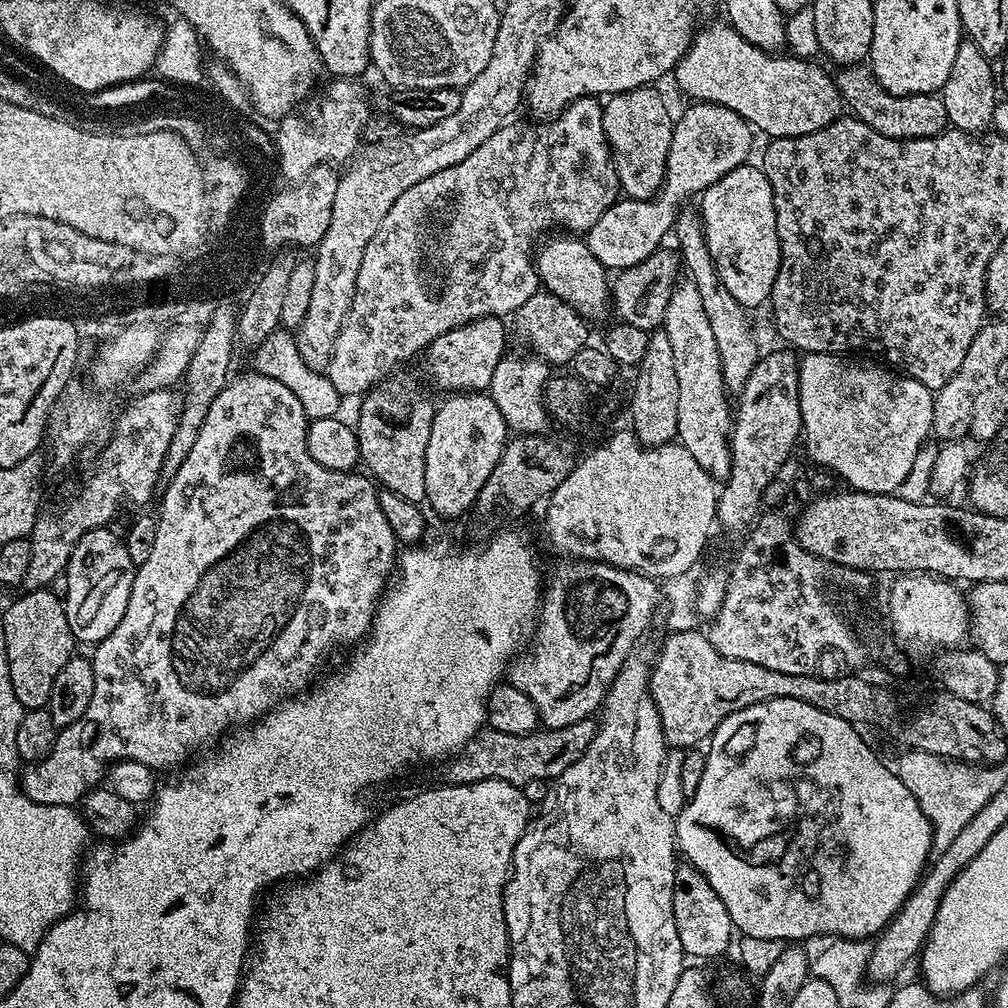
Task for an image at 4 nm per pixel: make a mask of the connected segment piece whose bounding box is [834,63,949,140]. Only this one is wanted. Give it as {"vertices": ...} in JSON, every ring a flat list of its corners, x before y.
{"vertices":[[863,63,841,67,837,72,840,73,835,73,834,79,847,111,852,111,849,113,855,119,878,130,878,134,882,134,886,138,895,140,930,138,949,127,943,95,927,92,913,96,895,96,880,85,878,78,872,73,871,67,865,66]]}

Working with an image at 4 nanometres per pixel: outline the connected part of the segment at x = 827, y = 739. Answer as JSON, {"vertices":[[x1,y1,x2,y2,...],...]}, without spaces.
{"vertices":[[774,698,730,714,707,741,702,780,674,820,676,847,679,855,694,865,704,875,706,882,710,882,710,886,714,886,726,910,730,910,733,929,741,937,783,942,804,942,800,940,808,940,811,936,840,938,845,935,844,927,847,924,876,924,879,920,884,922,895,916,920,883,933,851,932,828,914,795,902,784,895,771,891,767,888,769,876,757,875,750,856,732,859,732,857,725,849,720,834,718,834,714,826,714,826,710,810,706,810,702,798,702,798,698]]}

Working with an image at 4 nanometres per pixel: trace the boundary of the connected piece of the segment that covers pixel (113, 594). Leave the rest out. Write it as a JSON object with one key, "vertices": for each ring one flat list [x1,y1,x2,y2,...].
{"vertices":[[111,527,90,530,76,544,68,563,66,581,68,589,62,592,66,622,70,622,73,637,99,637,102,632,100,620,115,622,126,614,126,602,130,600,134,566,123,539,112,533]]}

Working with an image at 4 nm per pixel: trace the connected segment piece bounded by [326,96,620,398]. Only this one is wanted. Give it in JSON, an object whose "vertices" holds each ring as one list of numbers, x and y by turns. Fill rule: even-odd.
{"vertices":[[583,96,570,102,557,116,545,119,543,123,516,124,517,122,509,122,494,134,490,134,490,138,486,138,486,142,482,142,482,146,478,146,478,150,474,150,474,154,462,158,462,162,458,162,454,166,446,166,446,170,438,170,438,174,430,174,430,178,422,178,422,182,414,182,414,186,410,186,410,190,402,190,402,195,394,202,394,206,390,206,386,218,382,218,382,226,388,226,394,230,390,230,386,240,382,240,379,234,378,240,370,238,368,243,370,250,366,250,366,254,362,254,362,258,366,258,366,262,362,262,362,266,358,270,356,293,352,296,352,307,348,313,347,323,344,325,344,330,338,334,334,354,326,369,326,375,338,390,340,397,363,397,371,392,381,380,387,380,389,376,393,375,399,369,396,368,399,364,406,363,411,356,416,356,419,352,421,355,428,345,434,342,434,338,483,316,511,317,520,309,522,302,526,302,526,298,534,295,541,287,534,259,534,245,537,241,553,230,563,230,568,234,586,234,592,229,594,222,598,222,598,218,602,218,602,214,606,214,608,207,617,203,616,192,618,194,620,182,616,176,613,154,608,147,606,132,603,130,603,112,604,104,597,97],[360,322,364,322,368,326,368,332,370,332,368,340,366,340,366,336,360,336,360,332,362,332]]}

